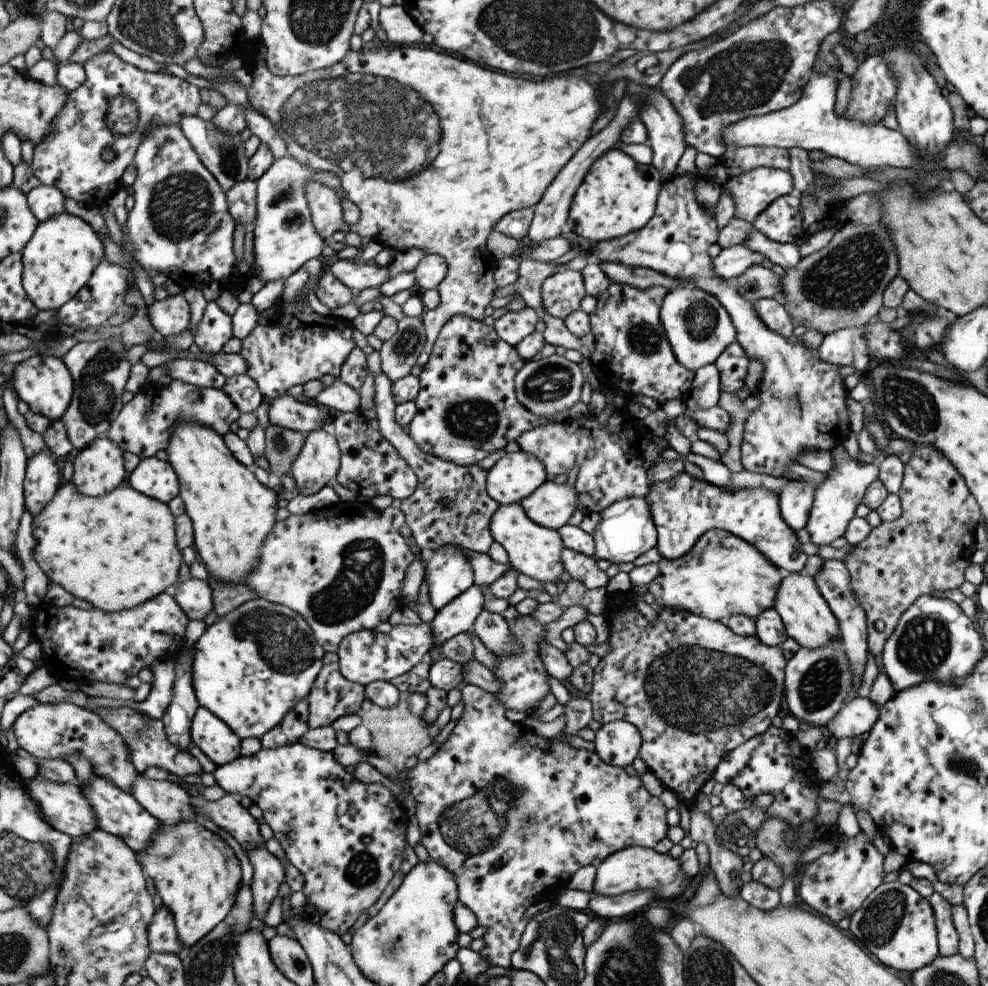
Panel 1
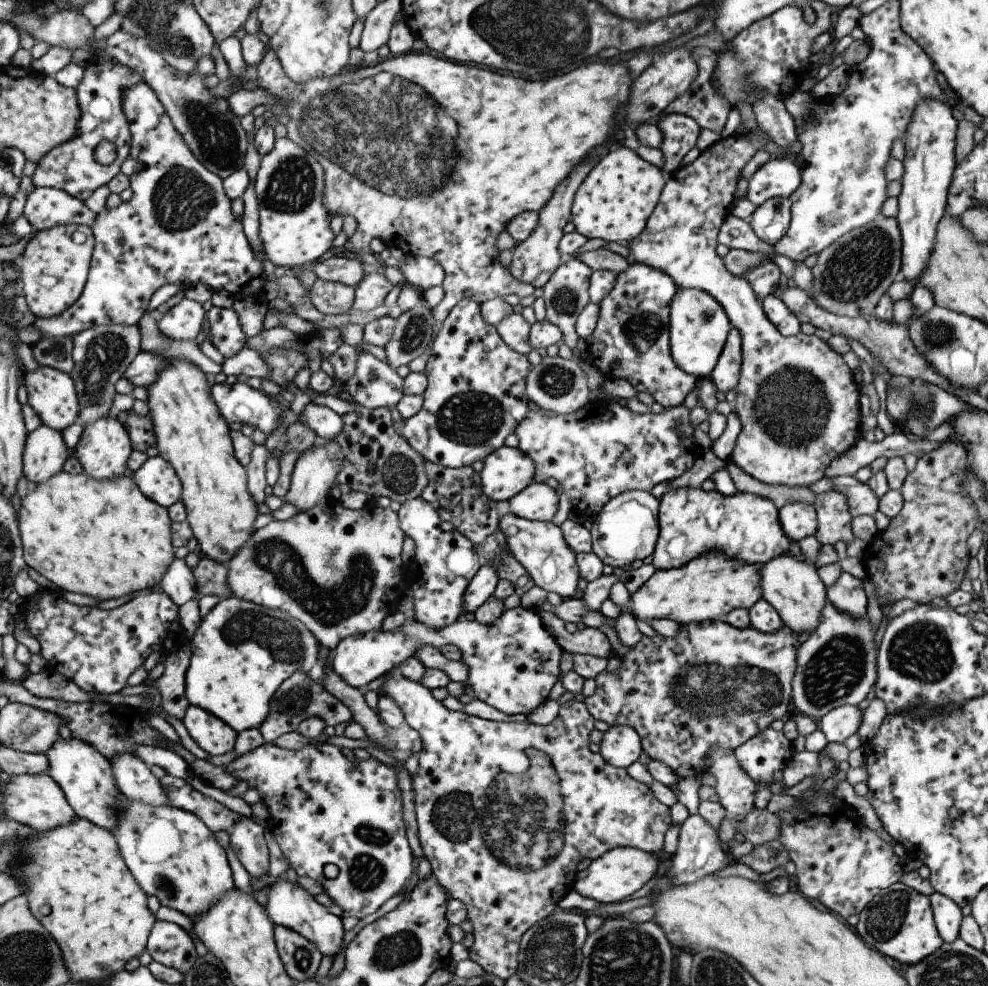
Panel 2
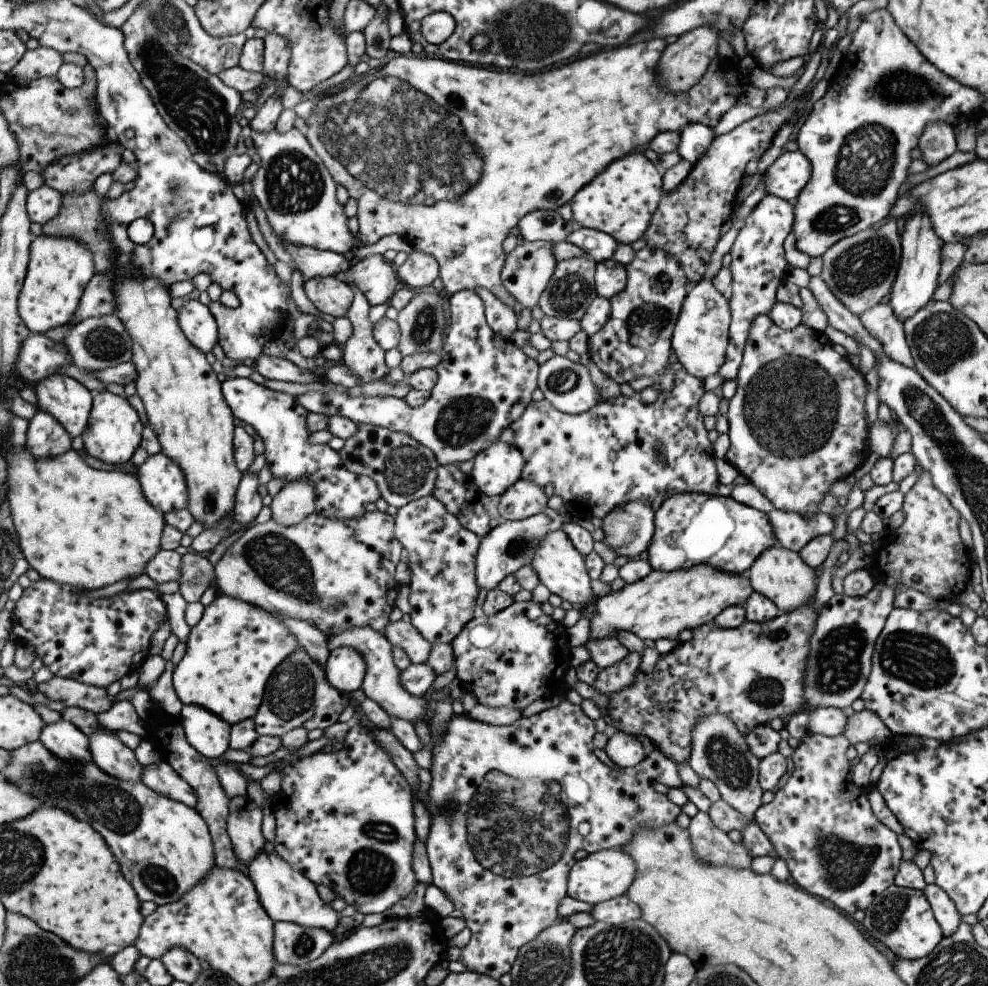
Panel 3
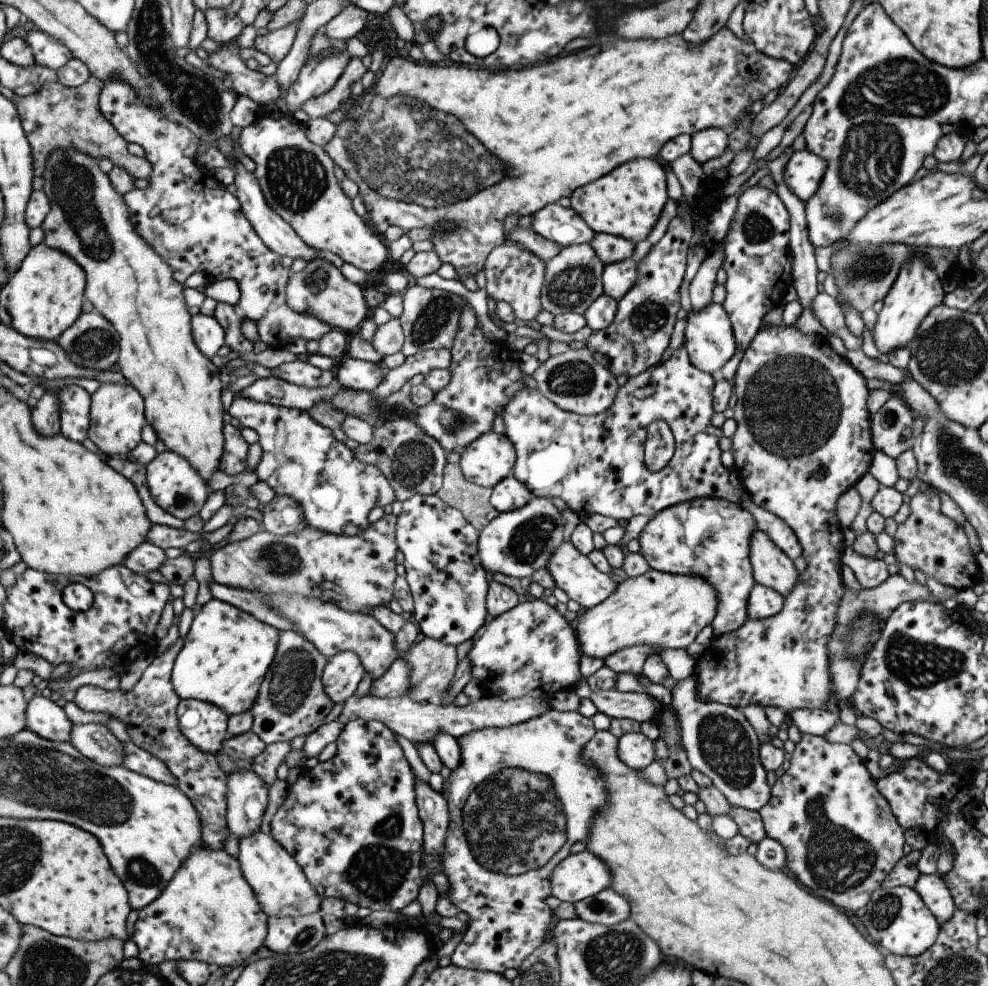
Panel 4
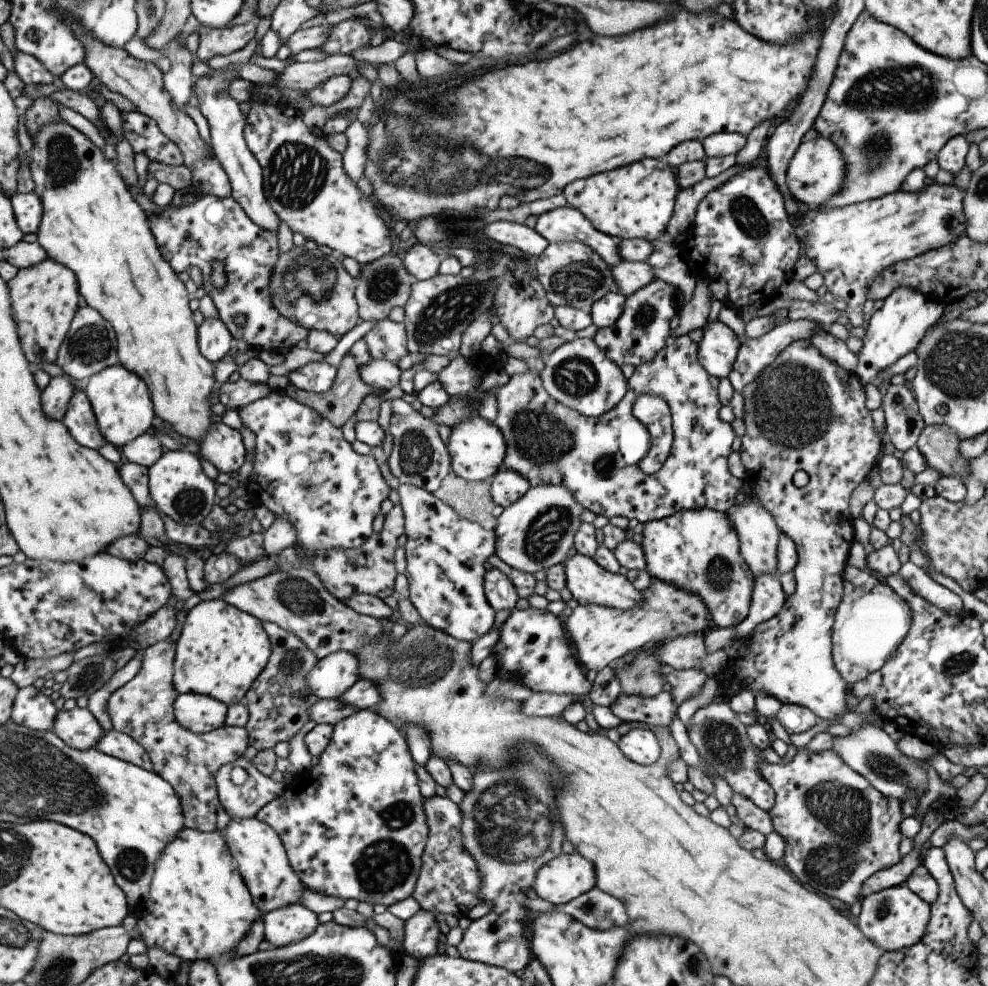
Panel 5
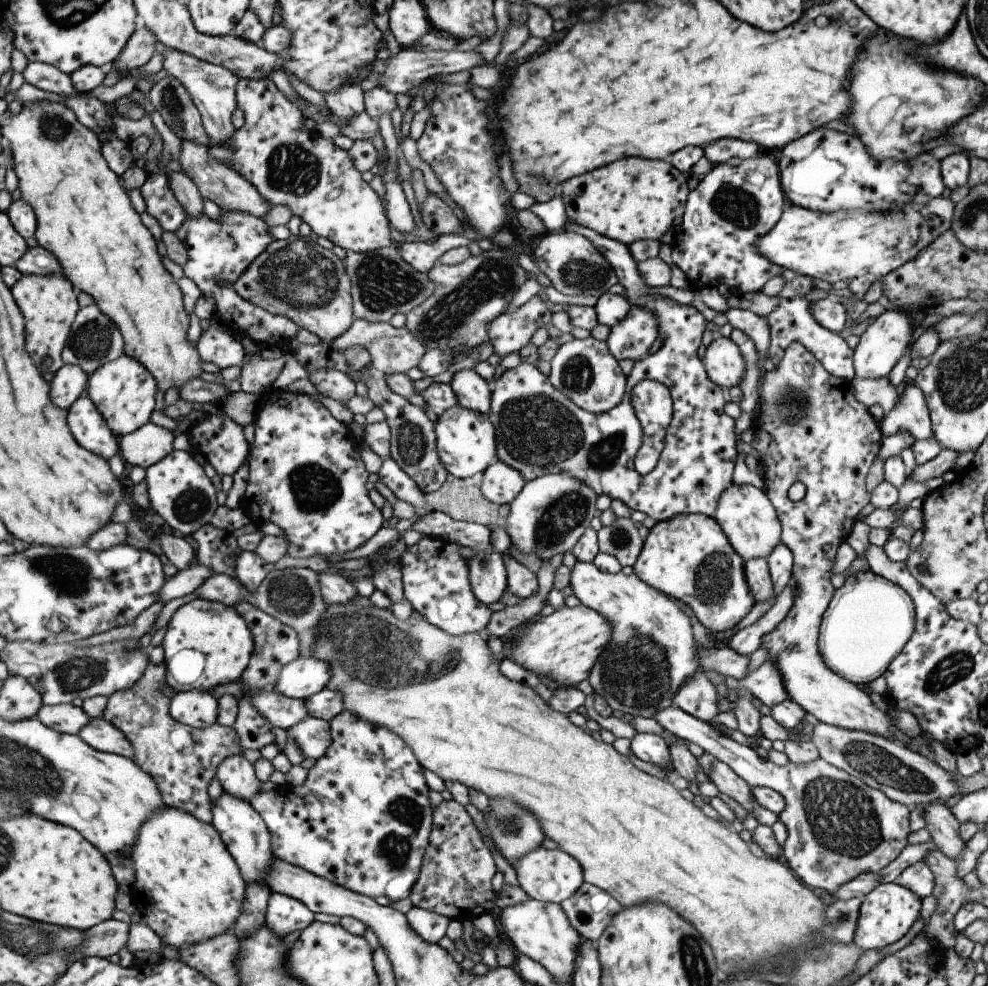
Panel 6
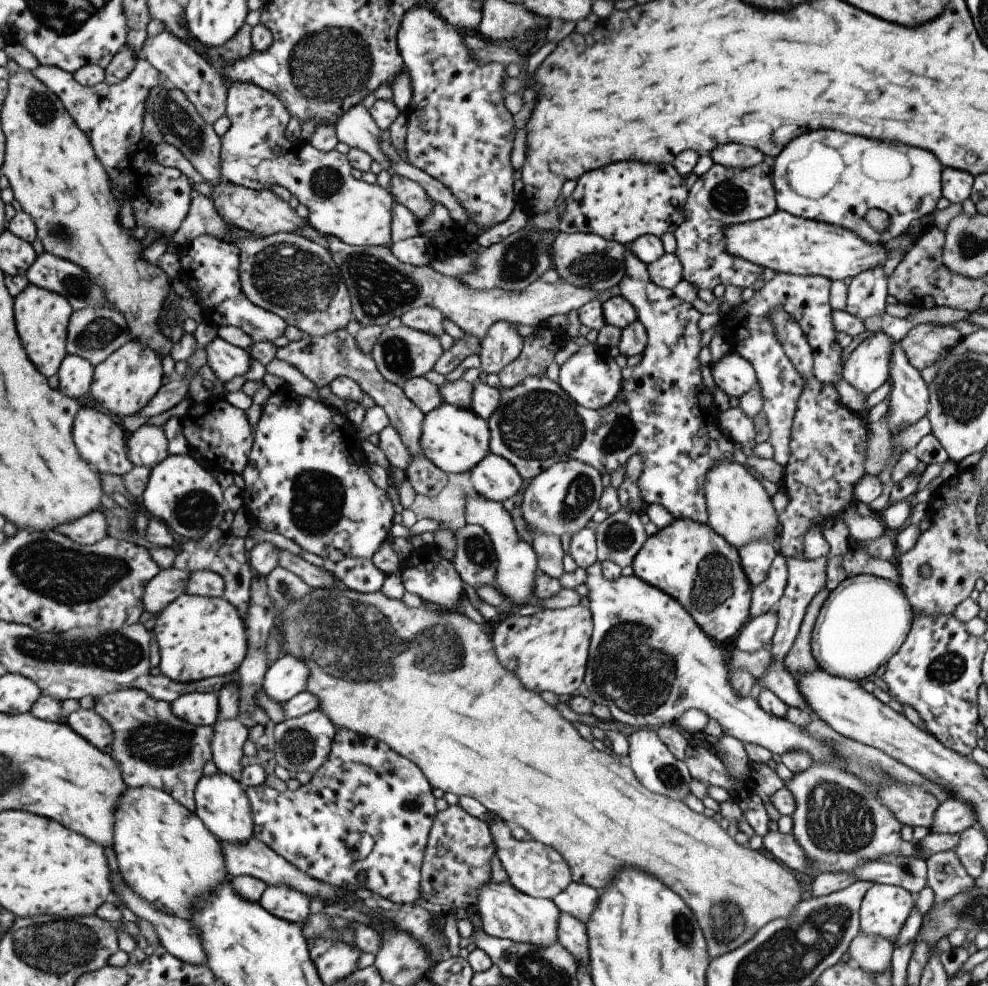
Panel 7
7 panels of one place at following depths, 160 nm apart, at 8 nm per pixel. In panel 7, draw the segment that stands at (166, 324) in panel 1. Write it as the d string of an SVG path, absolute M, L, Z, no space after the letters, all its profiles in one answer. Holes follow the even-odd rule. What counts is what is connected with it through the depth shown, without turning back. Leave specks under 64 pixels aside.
M218 337L204 348L207 356L206 365L222 384L234 376L244 376L251 365L250 355L245 350L231 346Z

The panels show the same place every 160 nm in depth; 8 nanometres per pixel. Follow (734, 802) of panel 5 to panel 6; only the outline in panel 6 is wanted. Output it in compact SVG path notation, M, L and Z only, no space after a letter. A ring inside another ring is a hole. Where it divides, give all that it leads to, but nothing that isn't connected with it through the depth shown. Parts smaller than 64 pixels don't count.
M717 761L710 769L708 780L712 782L719 792L729 796L731 800L735 800L743 810L751 814L759 825L772 828L772 824L778 819L773 812L761 808L750 793L750 787L741 780L729 766Z

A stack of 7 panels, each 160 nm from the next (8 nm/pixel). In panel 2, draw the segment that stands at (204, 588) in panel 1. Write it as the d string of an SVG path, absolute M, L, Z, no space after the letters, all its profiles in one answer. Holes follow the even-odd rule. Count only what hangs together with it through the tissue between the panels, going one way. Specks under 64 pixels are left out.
M177 558L167 567L159 589L165 591L165 594L178 607L190 600L199 600L201 597L196 591L192 570L183 560Z

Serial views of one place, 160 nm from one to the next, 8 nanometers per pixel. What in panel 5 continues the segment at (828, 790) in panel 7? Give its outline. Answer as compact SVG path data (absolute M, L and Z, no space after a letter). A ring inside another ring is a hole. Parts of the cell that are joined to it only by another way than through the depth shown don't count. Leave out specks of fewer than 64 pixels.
M662 691L654 697L620 692L609 708L621 722L641 722L657 730L668 726L676 714L670 694ZM805 747L797 749L793 758L785 765L776 765L772 763L762 762L758 759L758 771L761 773L761 778L767 781L767 784L772 788L774 792L773 806L768 810L768 818L771 821L773 831L775 831L784 842L783 862L785 868L791 873L805 888L809 888L814 893L821 892L829 898L835 898L835 900L841 900L843 904L849 904L851 906L853 902L862 900L860 896L860 888L863 882L867 880L868 876L875 874L875 872L889 868L894 864L897 864L900 859L898 853L898 846L902 839L901 833L899 833L899 823L903 816L900 811L900 802L897 799L883 796L880 792L877 792L872 785L865 780L860 774L852 771L843 760L841 760L833 749L827 749L818 753L808 751Z

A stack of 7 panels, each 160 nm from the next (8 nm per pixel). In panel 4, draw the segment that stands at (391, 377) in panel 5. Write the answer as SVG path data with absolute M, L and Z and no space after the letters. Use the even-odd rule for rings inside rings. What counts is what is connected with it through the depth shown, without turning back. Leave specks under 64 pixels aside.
M348 357L341 360L333 373L343 388L372 392L382 381L382 366Z

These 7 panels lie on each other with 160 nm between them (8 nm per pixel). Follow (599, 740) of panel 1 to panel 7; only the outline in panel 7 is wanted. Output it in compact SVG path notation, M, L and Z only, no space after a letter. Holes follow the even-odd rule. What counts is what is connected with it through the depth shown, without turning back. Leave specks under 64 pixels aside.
M637 730L627 736L626 745L629 769L637 778L637 782L653 794L661 794L669 800L683 802L683 798L689 794L691 778L684 762L675 759L675 756L665 748L665 744L657 738L657 734L653 730Z

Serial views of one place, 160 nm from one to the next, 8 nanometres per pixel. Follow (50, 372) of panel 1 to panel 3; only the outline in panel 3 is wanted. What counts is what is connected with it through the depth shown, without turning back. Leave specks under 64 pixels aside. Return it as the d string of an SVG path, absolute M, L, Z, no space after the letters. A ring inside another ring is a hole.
M58 373L40 380L33 386L38 396L37 406L39 410L52 414L70 432L73 438L84 434L84 430L91 422L94 405L94 393L91 390L87 390L75 378Z

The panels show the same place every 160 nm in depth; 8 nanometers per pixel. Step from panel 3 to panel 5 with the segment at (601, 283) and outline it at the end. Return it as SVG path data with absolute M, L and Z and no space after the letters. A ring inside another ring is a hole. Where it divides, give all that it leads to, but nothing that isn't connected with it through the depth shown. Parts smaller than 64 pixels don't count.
M619 261L609 267L615 292L629 296L633 291L645 286L654 276L651 267L645 261Z

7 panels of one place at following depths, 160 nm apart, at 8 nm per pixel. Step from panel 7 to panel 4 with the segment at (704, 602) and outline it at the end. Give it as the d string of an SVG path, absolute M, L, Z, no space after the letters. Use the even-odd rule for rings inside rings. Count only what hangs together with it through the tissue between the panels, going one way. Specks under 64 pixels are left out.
M703 497L672 504L654 514L638 535L640 555L645 559L649 569L674 575L698 576L712 584L717 591L716 613L709 626L712 634L718 637L736 631L747 619L747 595L754 585L752 568L749 562L749 541L756 529L755 520L739 503L725 499Z

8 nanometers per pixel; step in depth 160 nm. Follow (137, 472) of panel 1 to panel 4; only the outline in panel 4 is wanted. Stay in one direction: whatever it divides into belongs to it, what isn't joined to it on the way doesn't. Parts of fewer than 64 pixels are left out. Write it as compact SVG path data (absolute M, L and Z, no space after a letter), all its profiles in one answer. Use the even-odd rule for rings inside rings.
M171 451L158 454L147 466L148 485L153 498L160 507L179 520L192 520L207 498L207 486L199 473L182 456Z

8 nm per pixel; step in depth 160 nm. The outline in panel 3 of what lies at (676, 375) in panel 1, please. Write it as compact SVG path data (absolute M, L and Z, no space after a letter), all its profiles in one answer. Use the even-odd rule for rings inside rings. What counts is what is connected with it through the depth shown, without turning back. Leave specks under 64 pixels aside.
M643 247L634 252L633 259L624 266L626 272L626 283L621 292L608 298L610 313L605 324L598 331L588 337L588 354L593 364L599 368L605 376L608 376L618 385L631 382L635 378L653 378L658 380L667 366L669 358L670 336L680 311L681 303L685 298L684 272L677 261L659 248Z

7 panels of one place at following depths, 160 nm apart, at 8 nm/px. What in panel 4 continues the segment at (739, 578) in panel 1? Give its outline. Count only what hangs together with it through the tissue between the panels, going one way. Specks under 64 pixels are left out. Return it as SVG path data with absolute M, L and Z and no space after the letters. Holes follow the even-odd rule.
M647 569L635 578L627 577L621 583L617 583L616 589L593 608L578 612L575 627L578 648L581 654L602 660L616 650L633 645L684 650L694 641L698 632L713 620L716 606L717 591L706 580L695 575L674 575Z

